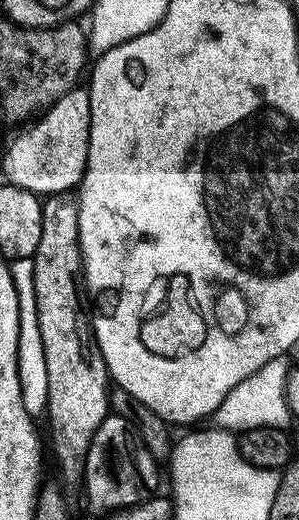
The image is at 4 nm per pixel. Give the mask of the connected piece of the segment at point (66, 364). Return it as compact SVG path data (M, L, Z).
M69 194L45 196L40 221L40 245L36 245L33 260L36 317L40 321L40 341L44 341L44 361L48 365L48 401L44 404L44 418L46 417L50 422L50 431L54 434L54 455L58 458L62 479L68 486L74 487L77 483L79 486L83 482L90 442L92 437L96 437L96 429L100 429L100 425L110 411L108 388L112 380L93 332L88 331L86 335L84 333L84 329L91 328L92 321L89 316L82 315L85 309L86 312L88 309L88 301L85 297L86 273L82 269L78 204Z

